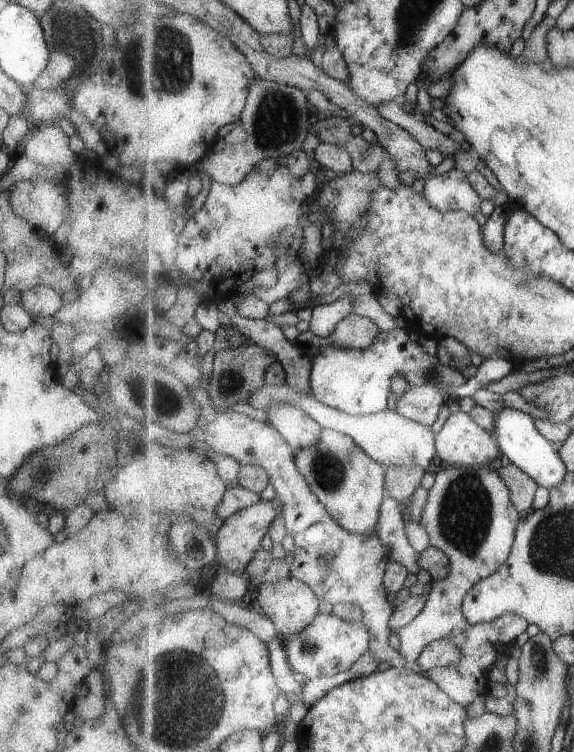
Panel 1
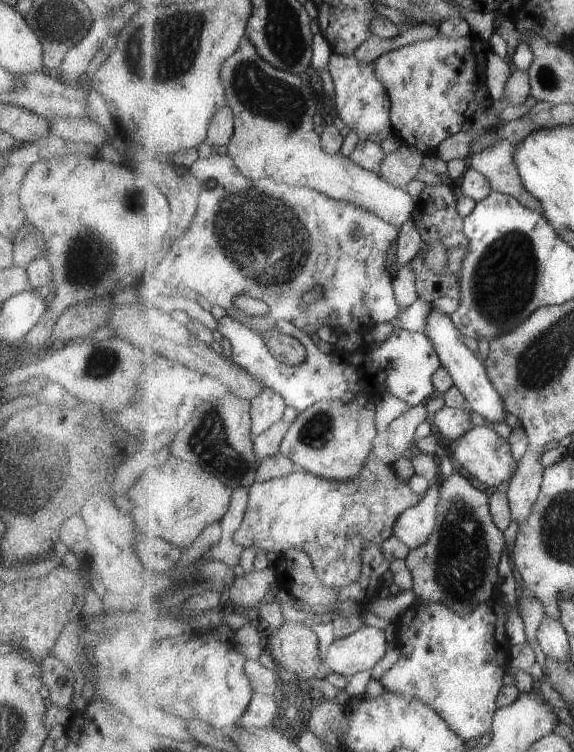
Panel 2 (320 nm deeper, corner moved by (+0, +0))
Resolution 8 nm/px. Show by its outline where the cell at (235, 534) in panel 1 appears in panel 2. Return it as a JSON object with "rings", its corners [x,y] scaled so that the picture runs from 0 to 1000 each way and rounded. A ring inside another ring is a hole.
{"rings":[[[645,601],[632,625],[613,637],[585,640],[554,634],[538,626],[521,625],[510,630],[444,640],[432,652],[432,672],[420,699],[408,710],[413,723],[427,729],[441,726],[449,733],[481,734],[486,741],[503,730],[531,733],[552,769],[573,782],[592,783],[625,771],[634,753],[634,731],[643,725],[662,725],[686,713],[686,697],[716,674],[726,673],[735,661],[726,658],[709,637],[700,637],[685,622],[686,617],[667,617],[653,601]]]}

